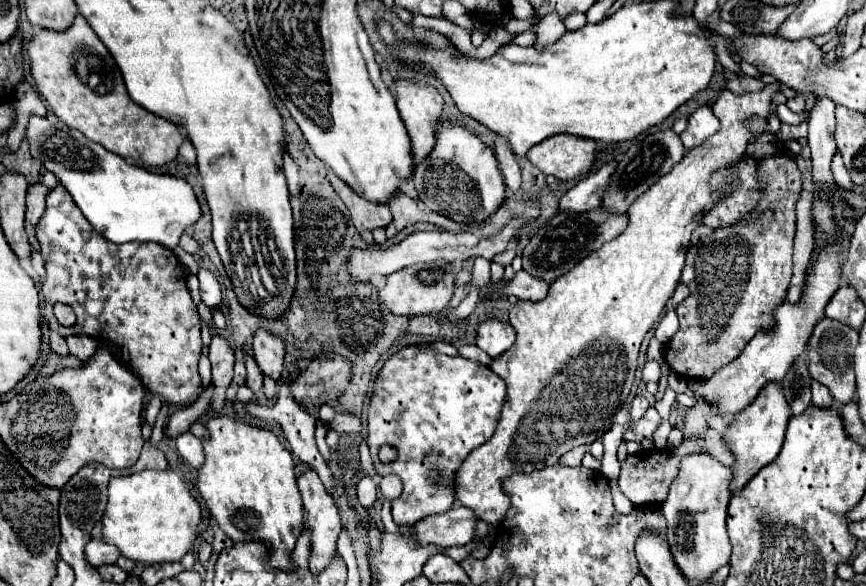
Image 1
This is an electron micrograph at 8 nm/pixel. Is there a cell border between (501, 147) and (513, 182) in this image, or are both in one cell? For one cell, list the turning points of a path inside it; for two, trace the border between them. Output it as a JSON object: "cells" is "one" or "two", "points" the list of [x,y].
{"cells":"one","points":[[507,165]]}

